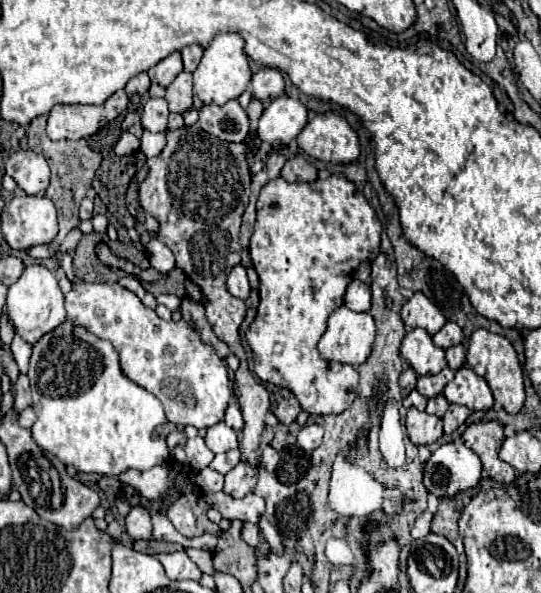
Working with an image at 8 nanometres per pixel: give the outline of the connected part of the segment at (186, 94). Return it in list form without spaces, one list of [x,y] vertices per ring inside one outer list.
[[[182,71],[168,87],[166,87],[166,101],[170,111],[184,113],[192,107],[192,73]]]

